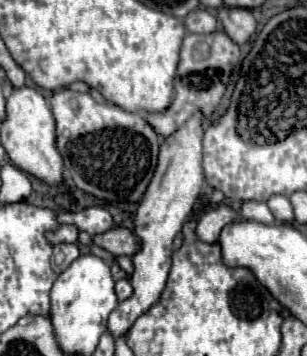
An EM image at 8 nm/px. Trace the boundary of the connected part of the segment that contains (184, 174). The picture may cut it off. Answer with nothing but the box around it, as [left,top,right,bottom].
[108,115,204,337]

